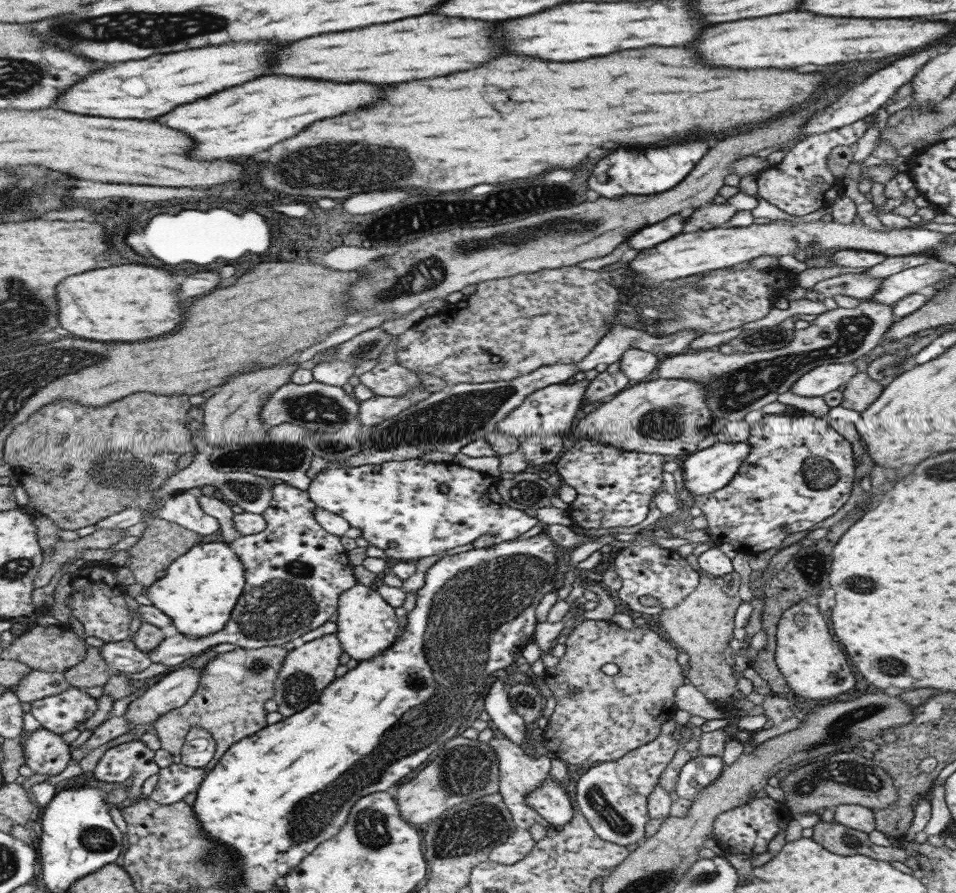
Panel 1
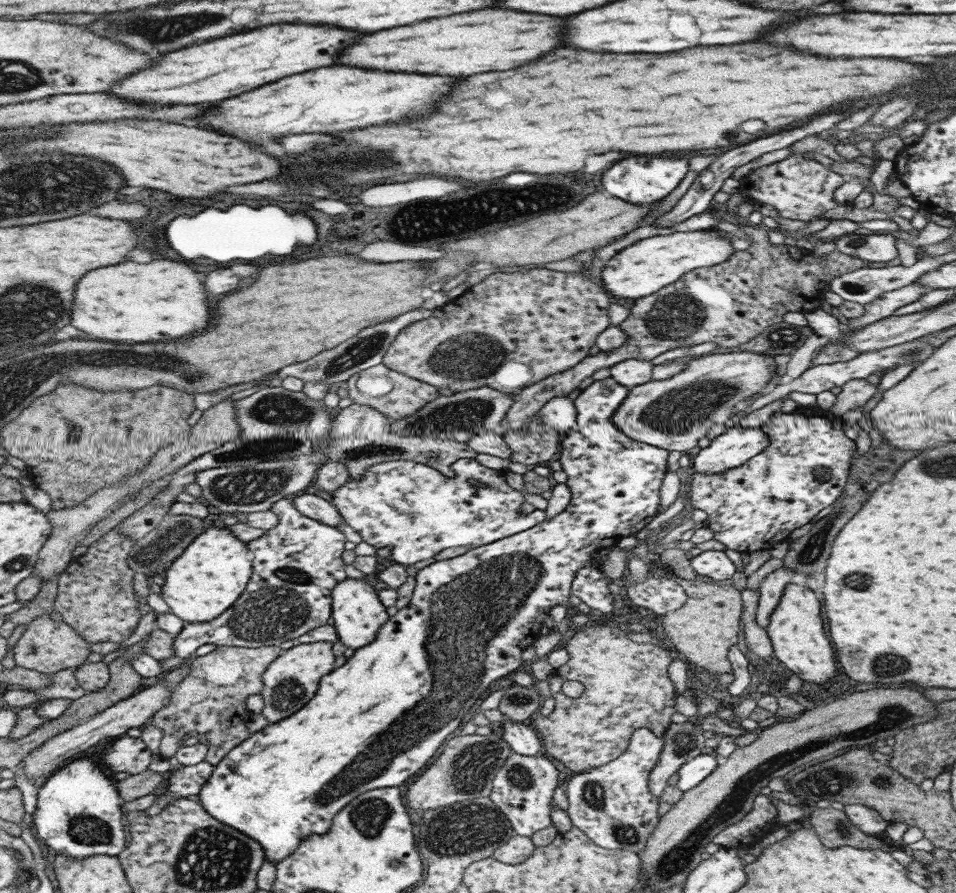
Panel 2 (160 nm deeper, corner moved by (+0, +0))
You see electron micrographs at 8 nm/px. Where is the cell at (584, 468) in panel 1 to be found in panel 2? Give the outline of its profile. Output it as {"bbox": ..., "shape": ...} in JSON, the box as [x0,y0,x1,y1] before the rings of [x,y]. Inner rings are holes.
{"bbox":[197,377,668,864],"shape":[[[607,377],[600,381],[593,381],[581,390],[573,401],[576,423],[564,432],[559,440],[561,452],[558,461],[561,465],[560,469],[567,476],[564,483],[570,492],[570,501],[564,511],[550,519],[539,521],[534,527],[528,528],[526,531],[495,540],[495,543],[473,547],[461,556],[441,560],[420,568],[419,572],[415,574],[415,588],[408,605],[397,610],[397,613],[379,628],[378,632],[375,633],[374,640],[355,649],[341,666],[323,676],[319,680],[315,696],[310,701],[306,701],[291,716],[266,725],[260,731],[250,734],[243,742],[228,749],[227,756],[224,756],[214,766],[211,776],[206,779],[197,794],[199,796],[197,802],[209,816],[212,816],[219,824],[241,832],[250,839],[255,839],[264,850],[264,858],[275,864],[285,856],[290,855],[295,847],[298,847],[298,844],[309,835],[323,835],[325,832],[329,832],[333,815],[340,811],[347,802],[353,800],[355,796],[374,788],[399,786],[409,776],[415,774],[443,746],[441,744],[445,742],[445,738],[459,726],[459,721],[463,720],[463,715],[469,712],[471,705],[478,700],[488,685],[506,674],[513,674],[516,671],[517,666],[522,661],[519,654],[521,654],[522,649],[527,648],[539,638],[539,628],[549,615],[551,608],[555,604],[568,607],[567,599],[570,596],[570,588],[575,573],[580,568],[591,567],[593,555],[598,550],[615,546],[623,536],[635,535],[641,528],[645,528],[656,515],[655,508],[659,504],[659,486],[661,486],[661,479],[666,472],[665,462],[667,462],[668,450],[633,440],[625,436],[611,422],[611,416],[623,402],[628,391],[628,387],[621,386],[611,377]]]}

